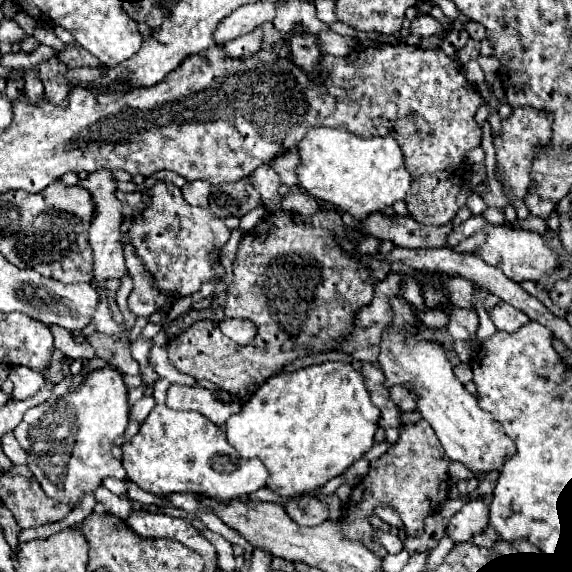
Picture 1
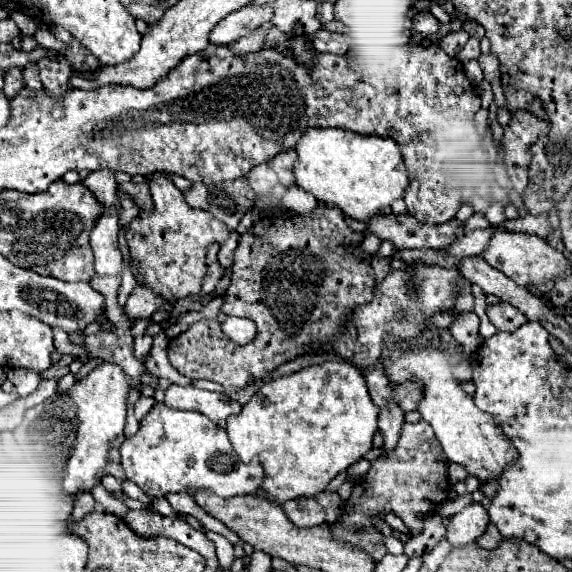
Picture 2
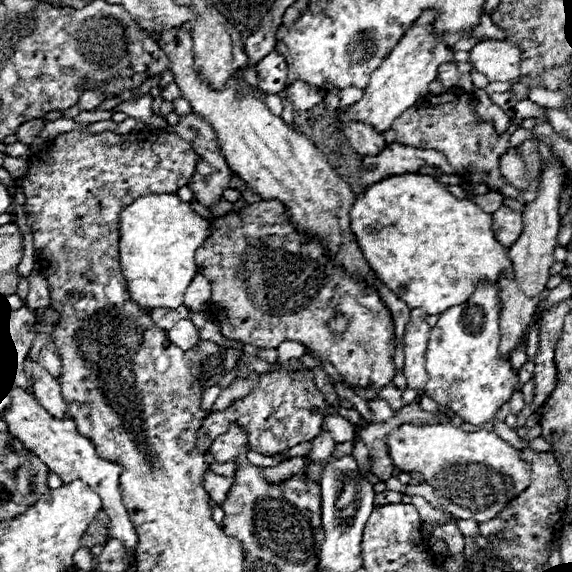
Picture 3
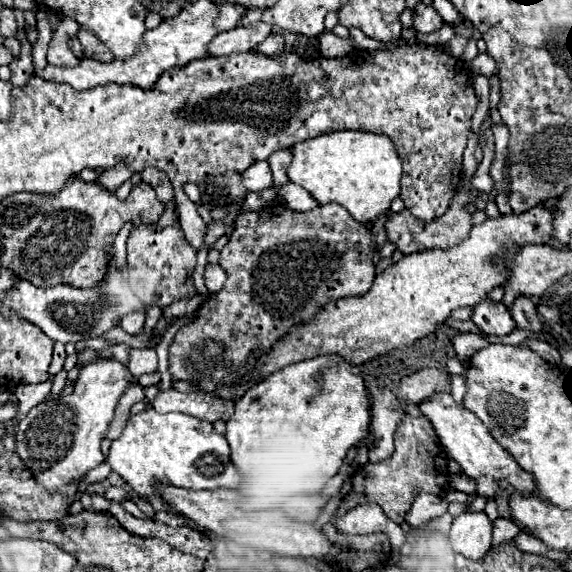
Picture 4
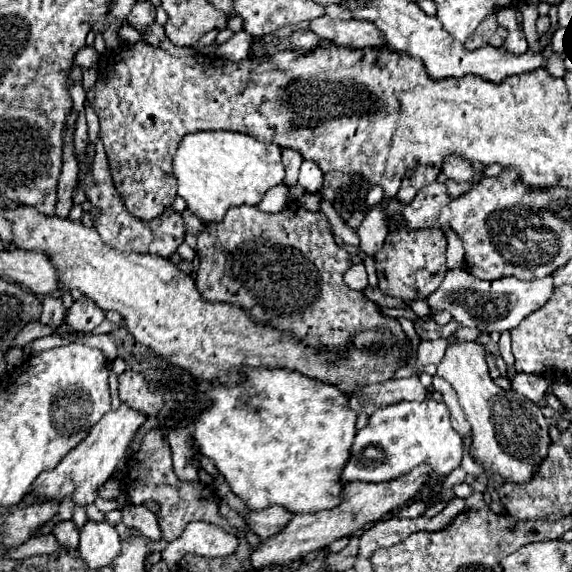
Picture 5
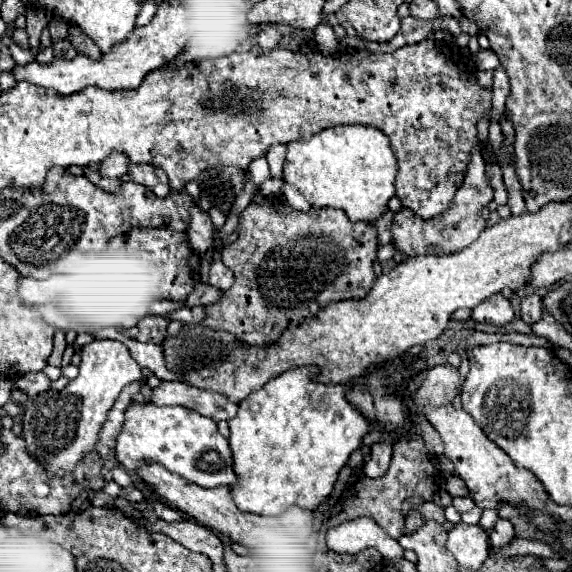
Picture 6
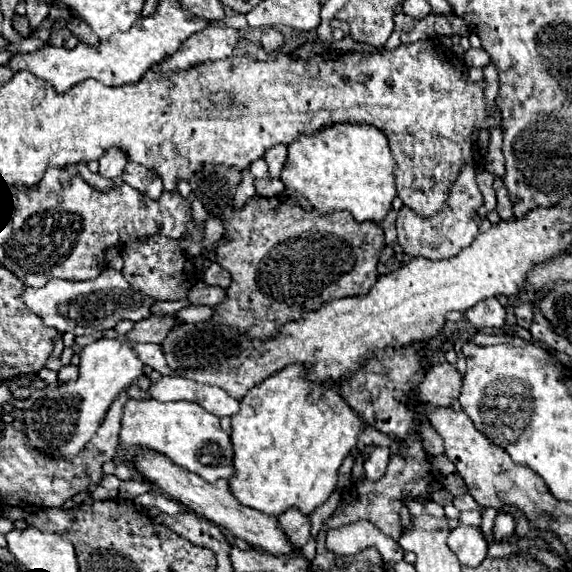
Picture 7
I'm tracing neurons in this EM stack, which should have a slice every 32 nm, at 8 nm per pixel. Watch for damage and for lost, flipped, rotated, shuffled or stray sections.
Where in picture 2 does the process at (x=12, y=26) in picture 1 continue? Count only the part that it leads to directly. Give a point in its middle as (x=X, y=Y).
(x=7, y=31)

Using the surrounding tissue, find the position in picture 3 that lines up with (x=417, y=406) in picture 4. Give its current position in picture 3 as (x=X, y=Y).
(x=384, y=132)

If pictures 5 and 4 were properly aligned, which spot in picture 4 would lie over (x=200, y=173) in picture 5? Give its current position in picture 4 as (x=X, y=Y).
(x=374, y=174)

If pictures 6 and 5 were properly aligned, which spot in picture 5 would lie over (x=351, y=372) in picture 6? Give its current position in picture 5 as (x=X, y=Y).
(x=213, y=378)

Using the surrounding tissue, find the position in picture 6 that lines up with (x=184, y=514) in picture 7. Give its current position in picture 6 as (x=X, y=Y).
(x=181, y=521)

